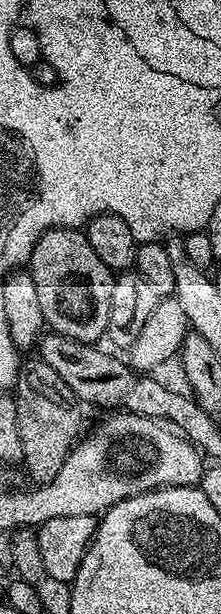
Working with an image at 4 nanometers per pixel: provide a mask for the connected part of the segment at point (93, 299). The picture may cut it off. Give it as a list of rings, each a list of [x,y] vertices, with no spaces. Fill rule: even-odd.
[[[49,228],[35,242],[27,270],[39,294],[46,325],[52,331],[84,344],[96,345],[109,331],[111,290],[115,273],[103,263],[84,231],[75,228]]]

